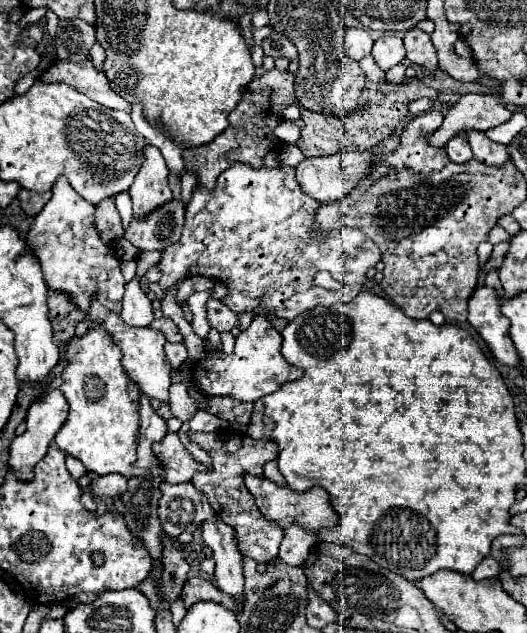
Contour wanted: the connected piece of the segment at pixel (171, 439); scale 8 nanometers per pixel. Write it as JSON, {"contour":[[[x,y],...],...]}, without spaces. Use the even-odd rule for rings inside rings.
{"contour":[[[165,434],[159,444],[153,444],[153,454],[165,468],[165,480],[169,484],[191,482],[197,472],[205,472],[207,468],[191,458],[191,454],[183,448],[179,434]]]}

